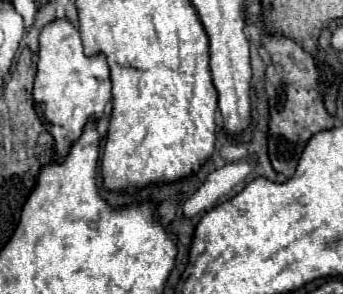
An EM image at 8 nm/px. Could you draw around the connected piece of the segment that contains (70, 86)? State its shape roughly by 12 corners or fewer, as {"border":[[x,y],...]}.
{"border":[[69,18],[41,30],[33,100],[63,158],[111,100]]}

